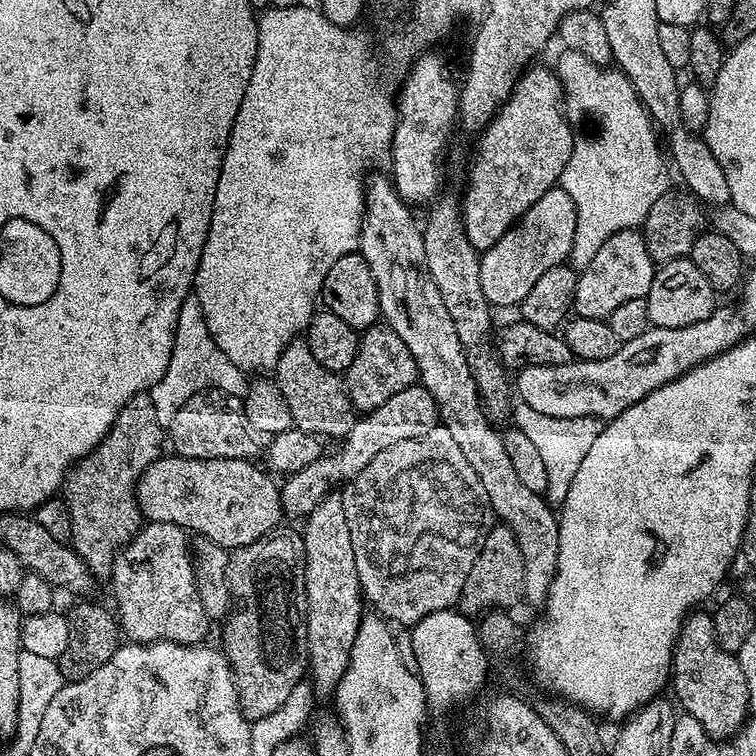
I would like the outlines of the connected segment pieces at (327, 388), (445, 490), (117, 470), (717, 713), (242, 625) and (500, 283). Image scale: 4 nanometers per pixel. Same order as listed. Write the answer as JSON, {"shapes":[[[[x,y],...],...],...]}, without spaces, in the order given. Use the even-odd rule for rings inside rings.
{"shapes":[[[[307,339],[291,340],[286,350],[282,350],[274,369],[274,381],[282,392],[282,397],[286,398],[295,427],[321,438],[343,438],[355,426],[358,413],[348,397],[348,389],[344,387],[343,379],[337,373],[326,370],[326,366],[322,366],[318,358],[310,354]]],[[[442,426],[422,438],[410,438],[410,442],[398,442],[398,446],[382,450],[362,474],[343,485],[340,501],[346,510],[346,526],[350,526],[350,542],[354,542],[362,595],[393,625],[411,626],[426,618],[426,614],[449,611],[459,601],[462,586],[466,586],[466,578],[494,526],[486,489],[474,466],[466,462],[450,430]]],[[[141,394],[130,398],[126,406],[120,408],[120,413],[112,429],[104,435],[102,442],[90,454],[86,454],[77,464],[68,469],[62,485],[62,499],[64,505],[70,510],[72,523],[72,539],[70,541],[76,553],[86,562],[93,577],[111,577],[112,563],[116,556],[134,539],[142,527],[140,504],[136,501],[136,484],[142,474],[162,455],[162,447],[166,444],[166,428],[159,424],[157,411],[151,395]]],[[[696,610],[684,618],[676,653],[672,655],[670,688],[676,691],[678,704],[680,699],[679,707],[687,715],[698,718],[702,730],[715,740],[727,741],[749,720],[746,674],[739,659],[716,644],[714,622],[707,611]]],[[[277,530],[271,536],[258,538],[258,542],[250,542],[250,546],[231,549],[228,557],[228,584],[229,594],[231,596],[231,611],[222,624],[224,626],[224,644],[222,643],[222,651],[224,657],[228,660],[229,666],[232,668],[232,676],[236,679],[236,689],[240,692],[240,708],[244,711],[244,717],[250,722],[258,718],[266,718],[266,714],[274,714],[274,710],[281,708],[286,702],[286,698],[290,698],[292,691],[301,687],[302,681],[300,679],[303,676],[305,679],[306,673],[309,671],[308,595],[306,594],[306,586],[304,585],[304,537],[299,531],[284,531]]],[[[559,186],[546,190],[509,232],[502,234],[494,246],[483,249],[478,278],[489,305],[497,309],[520,305],[546,270],[565,263],[573,255],[575,226],[576,207],[570,194]]]]}

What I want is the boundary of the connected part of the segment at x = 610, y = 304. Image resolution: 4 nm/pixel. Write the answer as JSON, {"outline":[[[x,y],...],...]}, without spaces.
{"outline":[[[627,228],[602,242],[598,249],[598,254],[590,258],[588,264],[579,269],[576,277],[576,293],[572,303],[576,316],[582,318],[594,318],[595,320],[607,320],[610,314],[614,314],[617,306],[622,306],[626,302],[632,301],[633,298],[645,298],[650,290],[650,282],[654,282],[654,274],[658,265],[652,259],[647,242],[644,240],[643,231]]]}

